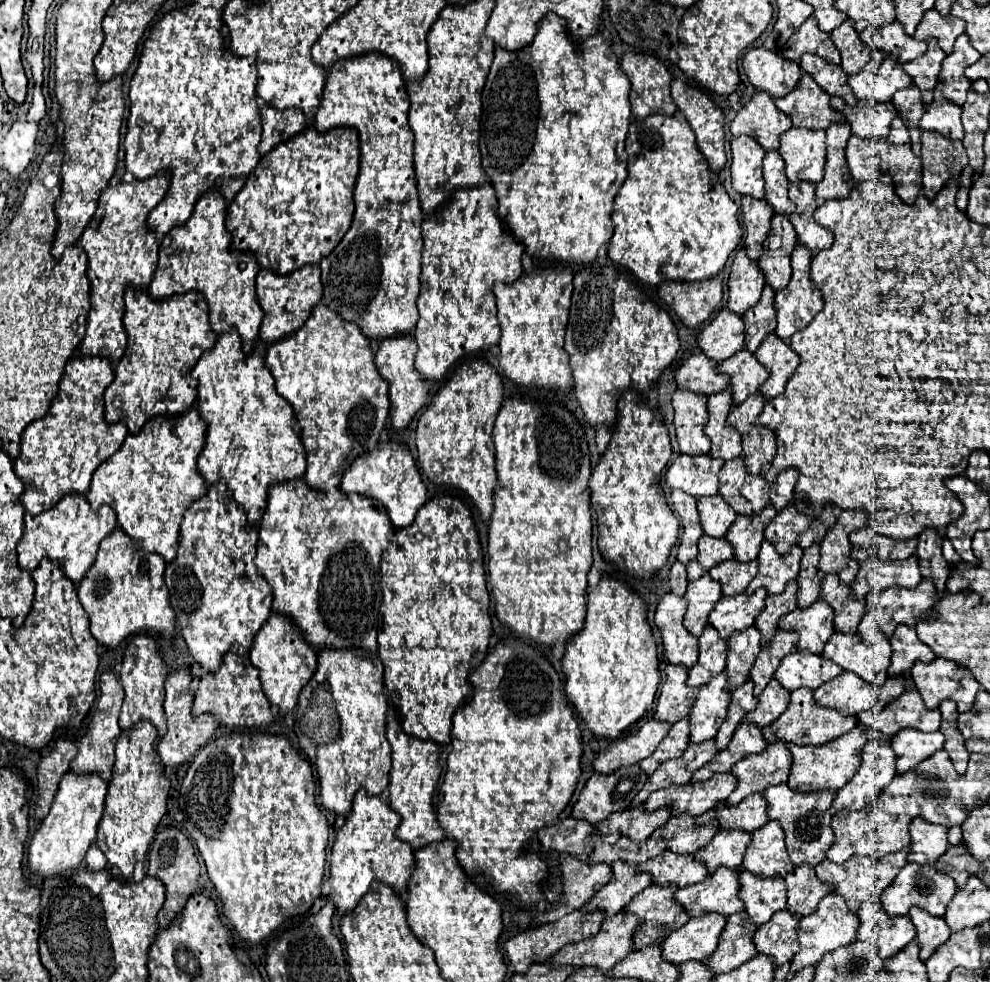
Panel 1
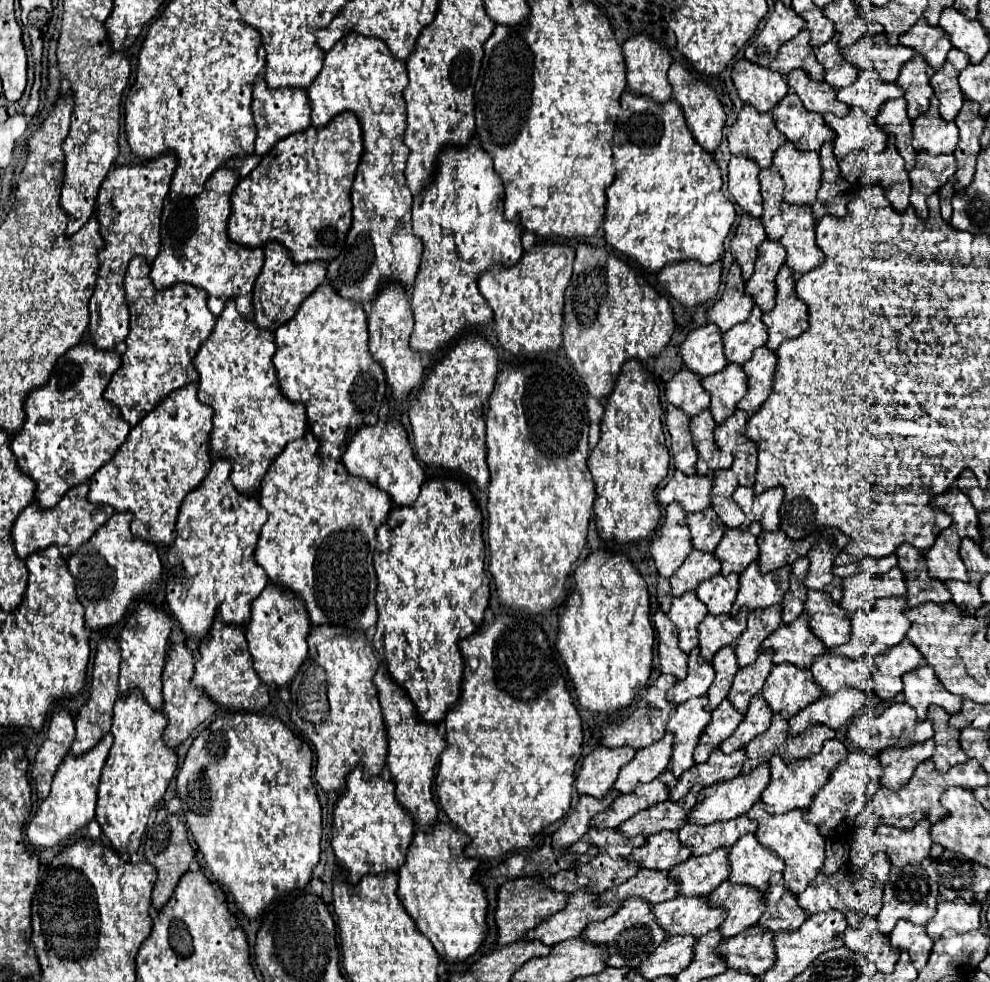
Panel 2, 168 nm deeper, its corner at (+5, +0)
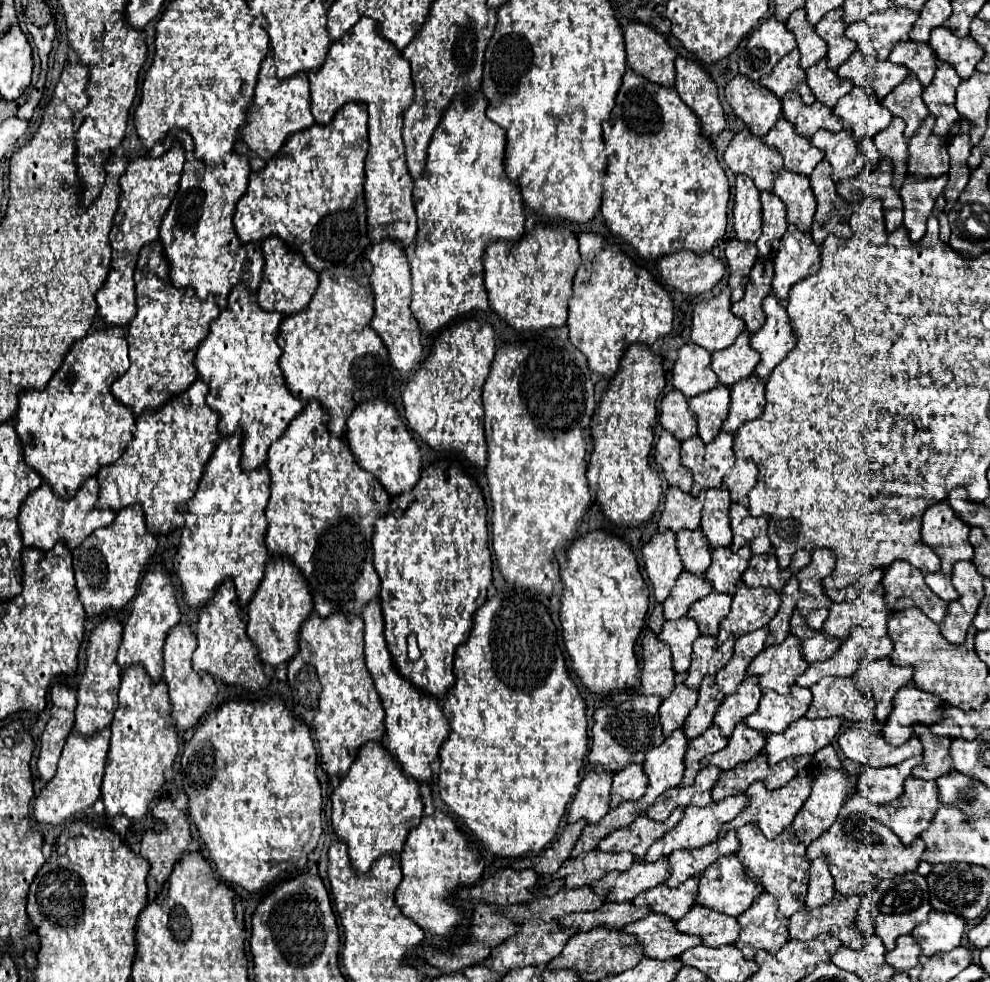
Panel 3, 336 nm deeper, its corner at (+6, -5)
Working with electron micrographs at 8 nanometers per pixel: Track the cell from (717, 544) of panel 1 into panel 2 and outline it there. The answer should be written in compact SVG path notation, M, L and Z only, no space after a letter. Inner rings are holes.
M693 550L685 558L677 574L669 578L671 594L677 598L689 590L695 590L703 580L709 580L715 574L719 574L719 570L721 570L721 564L717 564L717 558L713 558L713 554L701 554Z

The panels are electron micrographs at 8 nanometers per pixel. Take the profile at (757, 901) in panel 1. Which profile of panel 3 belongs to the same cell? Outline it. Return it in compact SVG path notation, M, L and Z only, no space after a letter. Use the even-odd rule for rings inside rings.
M692 907L684 919L676 923L678 931L692 933L702 937L708 947L722 947L736 943L736 935L740 935L740 923L736 917L720 915L720 911L712 911L706 907Z

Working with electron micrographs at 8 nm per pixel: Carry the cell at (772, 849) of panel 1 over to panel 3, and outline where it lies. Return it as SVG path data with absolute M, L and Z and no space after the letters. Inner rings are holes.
M732 853L724 855L724 859L718 859L702 873L696 903L736 917L742 915L758 895L760 883L752 883L752 879L744 875L740 859Z

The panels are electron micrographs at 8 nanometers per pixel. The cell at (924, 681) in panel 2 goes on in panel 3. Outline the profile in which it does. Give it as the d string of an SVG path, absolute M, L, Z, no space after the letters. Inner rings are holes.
M902 687L896 693L894 709L888 717L888 723L882 727L882 733L890 745L906 743L912 737L914 723L932 725L944 713L946 703L936 699L932 693L924 693L916 687Z

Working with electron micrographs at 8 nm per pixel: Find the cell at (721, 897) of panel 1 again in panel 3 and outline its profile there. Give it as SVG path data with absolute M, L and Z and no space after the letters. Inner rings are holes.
M648 915L636 923L628 923L624 931L634 933L638 941L644 945L646 957L654 959L670 959L682 955L686 949L702 945L696 935L680 935L676 931L674 919L664 919L664 915Z

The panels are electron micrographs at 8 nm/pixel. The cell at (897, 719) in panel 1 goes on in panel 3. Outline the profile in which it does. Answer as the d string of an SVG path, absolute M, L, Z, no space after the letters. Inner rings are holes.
M864 725L848 727L846 731L842 731L842 735L838 737L838 743L848 759L864 767L896 765L908 757L922 755L924 751L916 735L910 737L904 745L894 747L894 745L888 745L888 741L884 739L884 735L880 735L880 731L866 731Z

